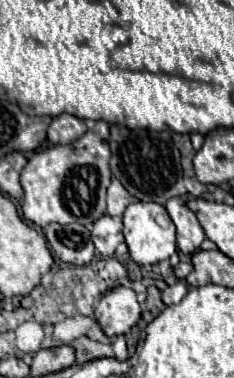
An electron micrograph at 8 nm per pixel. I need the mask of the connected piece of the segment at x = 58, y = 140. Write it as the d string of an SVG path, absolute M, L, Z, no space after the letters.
M61 113L49 125L47 139L53 145L65 145L65 143L77 141L85 131L87 131L87 125L85 125L83 119L71 115L71 113Z

